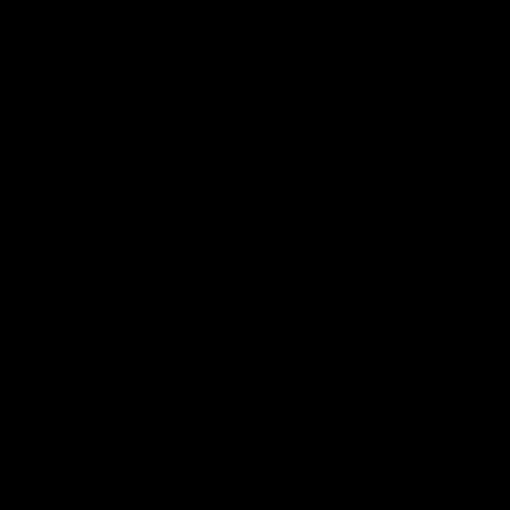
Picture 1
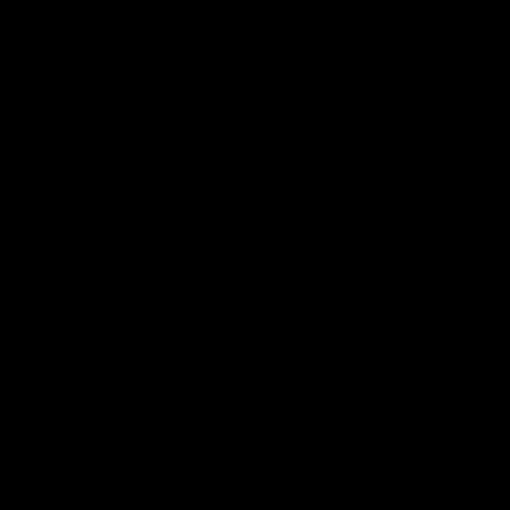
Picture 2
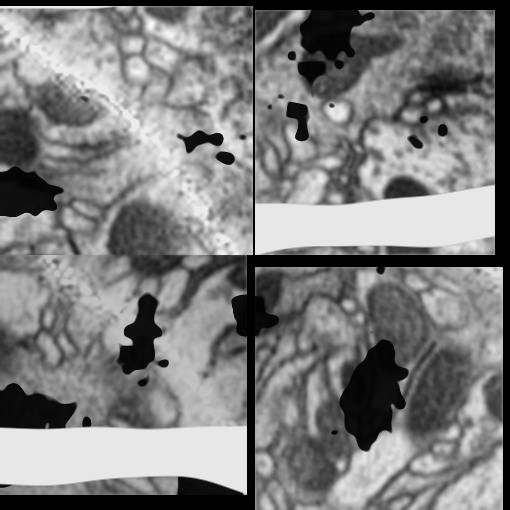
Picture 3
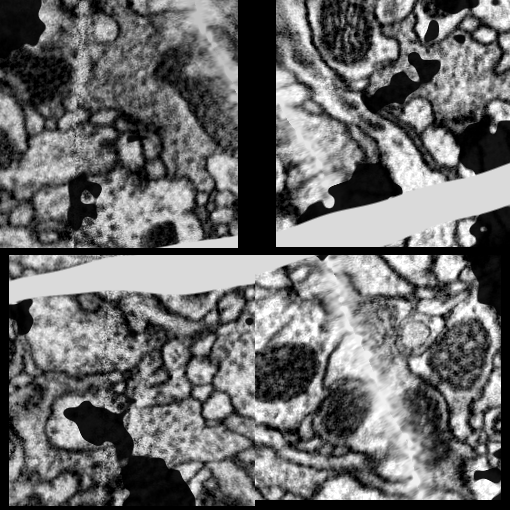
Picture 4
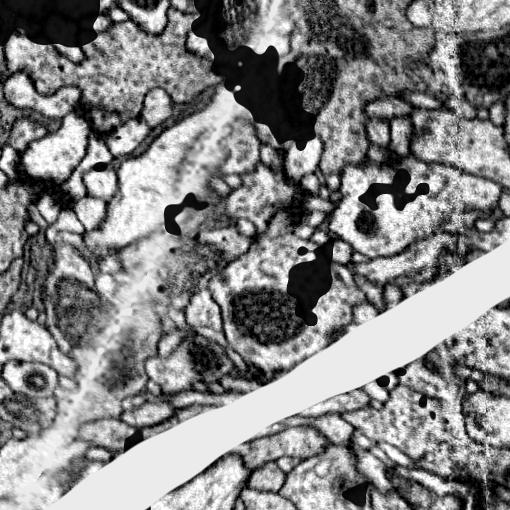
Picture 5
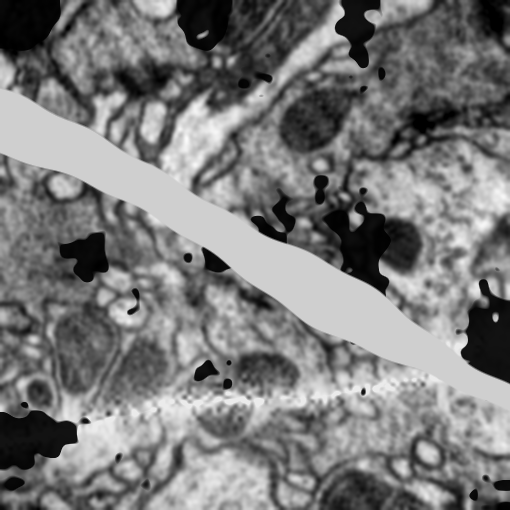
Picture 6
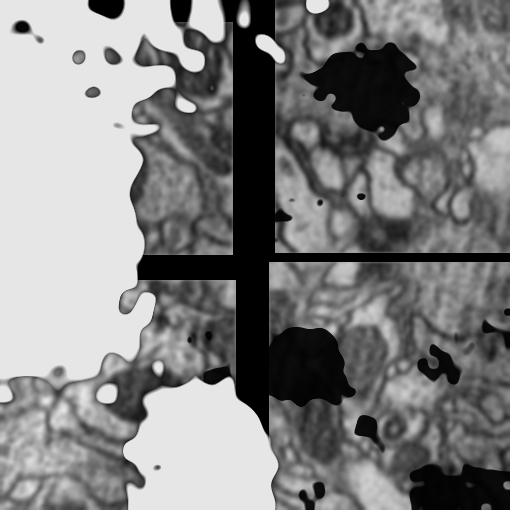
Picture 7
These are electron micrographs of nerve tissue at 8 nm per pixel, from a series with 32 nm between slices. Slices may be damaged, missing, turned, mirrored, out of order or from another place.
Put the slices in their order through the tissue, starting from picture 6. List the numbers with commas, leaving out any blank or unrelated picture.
6, 3, 7, 4, 5

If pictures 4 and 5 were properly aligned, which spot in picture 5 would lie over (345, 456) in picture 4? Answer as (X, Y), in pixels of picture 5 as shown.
(202, 396)

